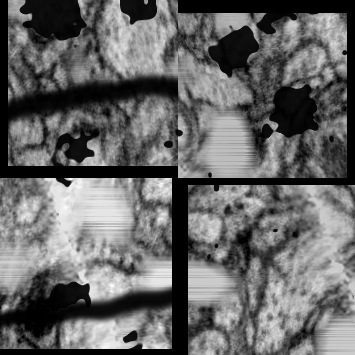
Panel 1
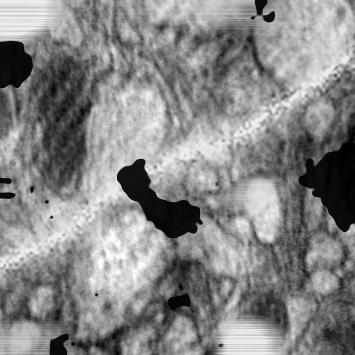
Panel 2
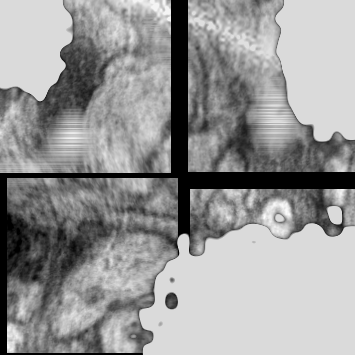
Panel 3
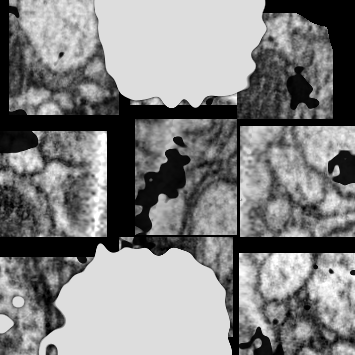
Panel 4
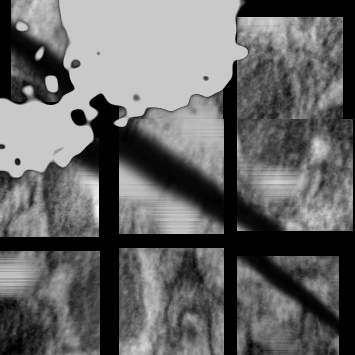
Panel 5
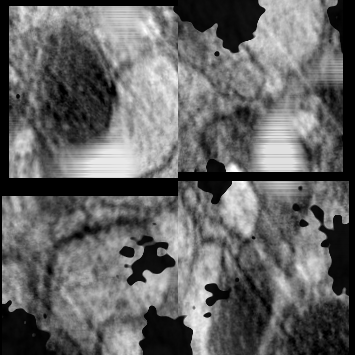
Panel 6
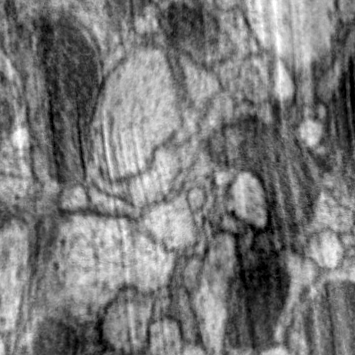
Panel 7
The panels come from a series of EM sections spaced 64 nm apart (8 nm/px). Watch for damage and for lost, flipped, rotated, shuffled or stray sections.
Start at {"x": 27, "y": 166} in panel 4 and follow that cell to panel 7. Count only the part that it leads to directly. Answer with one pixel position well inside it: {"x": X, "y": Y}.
{"x": 325, "y": 249}

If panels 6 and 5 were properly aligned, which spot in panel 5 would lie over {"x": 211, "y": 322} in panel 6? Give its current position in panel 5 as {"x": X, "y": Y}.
{"x": 140, "y": 299}

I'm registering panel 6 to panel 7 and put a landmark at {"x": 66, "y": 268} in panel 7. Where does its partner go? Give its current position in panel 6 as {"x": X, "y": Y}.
{"x": 66, "y": 289}

